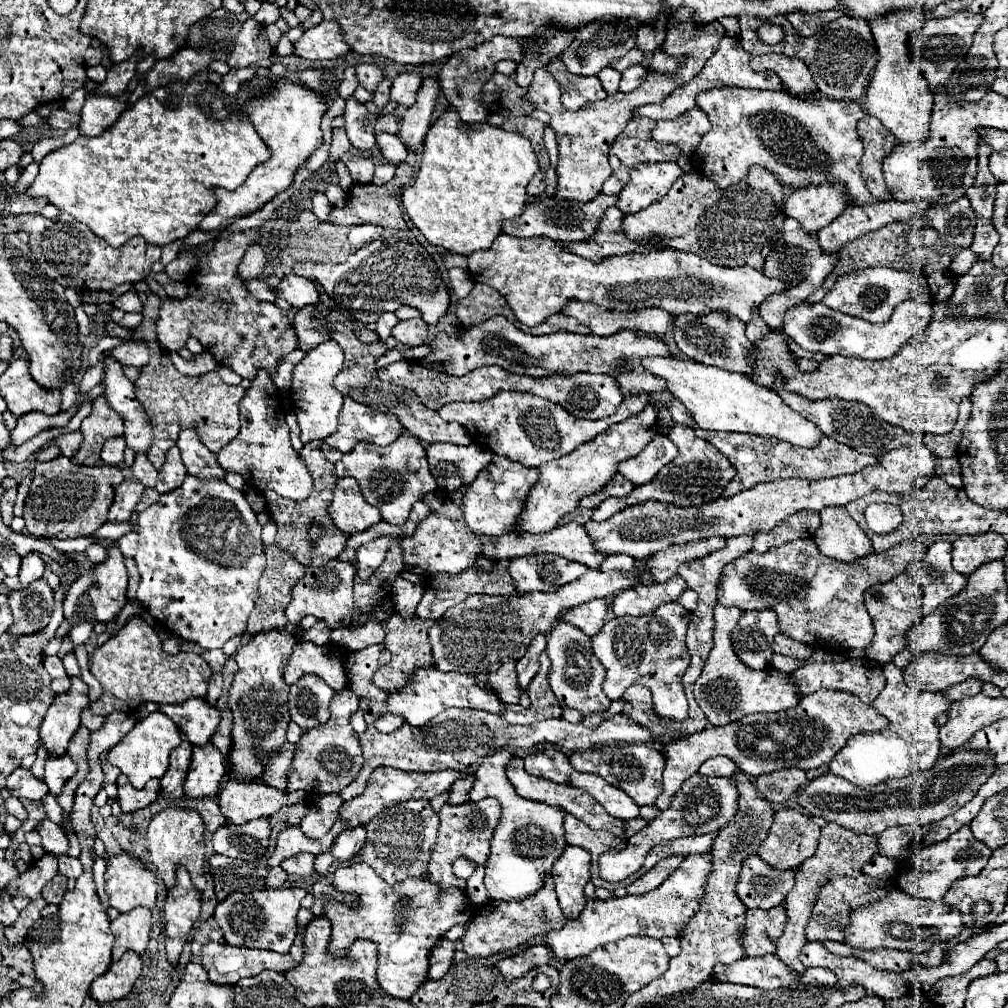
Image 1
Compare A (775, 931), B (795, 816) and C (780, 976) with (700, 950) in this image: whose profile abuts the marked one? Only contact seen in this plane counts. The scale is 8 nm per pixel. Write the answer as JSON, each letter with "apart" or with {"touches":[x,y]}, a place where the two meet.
{"A":{"touches":[742,932]},"B":{"touches":[767,833]},"C":{"touches":[726,963]}}

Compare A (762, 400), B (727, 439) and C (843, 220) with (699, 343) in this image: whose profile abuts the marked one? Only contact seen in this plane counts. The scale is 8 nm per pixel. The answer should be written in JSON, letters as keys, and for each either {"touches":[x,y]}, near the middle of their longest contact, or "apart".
{"A":{"touches":[714,365]},"B":"apart","C":"apart"}

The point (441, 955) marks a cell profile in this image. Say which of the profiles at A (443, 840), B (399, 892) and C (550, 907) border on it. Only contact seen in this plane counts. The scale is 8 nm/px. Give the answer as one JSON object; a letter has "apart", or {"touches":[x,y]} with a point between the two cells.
{"A":"apart","B":{"touches":[436,943]},"C":{"touches":[464,931]}}

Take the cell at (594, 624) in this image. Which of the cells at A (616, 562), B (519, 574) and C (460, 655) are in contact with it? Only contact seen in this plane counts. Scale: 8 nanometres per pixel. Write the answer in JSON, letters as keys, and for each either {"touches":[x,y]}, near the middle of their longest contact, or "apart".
{"A":"apart","B":"apart","C":{"touches":[580,604]}}

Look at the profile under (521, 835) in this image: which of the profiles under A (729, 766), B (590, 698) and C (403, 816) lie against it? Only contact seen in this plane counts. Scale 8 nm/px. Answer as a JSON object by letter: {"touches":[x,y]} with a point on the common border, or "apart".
{"A":"apart","B":"apart","C":"apart"}

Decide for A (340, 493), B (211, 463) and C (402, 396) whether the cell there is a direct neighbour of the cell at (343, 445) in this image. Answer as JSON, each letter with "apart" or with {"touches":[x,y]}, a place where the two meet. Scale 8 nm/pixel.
{"A":"apart","B":"apart","C":{"touches":[376,410]}}

